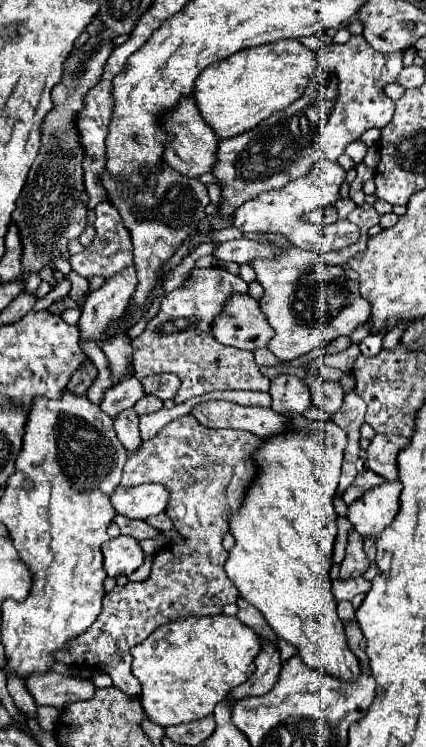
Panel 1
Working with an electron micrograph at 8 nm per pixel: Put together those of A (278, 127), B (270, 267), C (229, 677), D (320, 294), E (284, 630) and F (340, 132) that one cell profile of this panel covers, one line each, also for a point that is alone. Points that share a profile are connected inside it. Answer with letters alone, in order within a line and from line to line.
A F
B D
C
E

